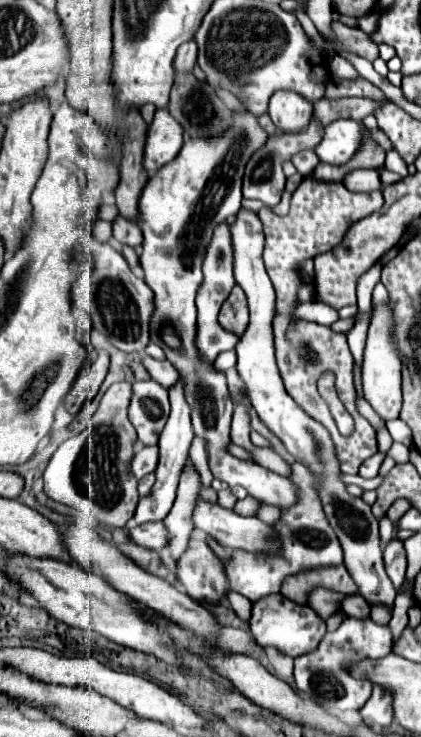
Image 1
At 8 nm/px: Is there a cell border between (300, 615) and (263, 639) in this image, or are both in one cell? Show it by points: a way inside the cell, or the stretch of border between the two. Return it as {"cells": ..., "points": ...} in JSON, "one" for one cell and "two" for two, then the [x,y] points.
{"cells":"one","points":[[282,629]]}

